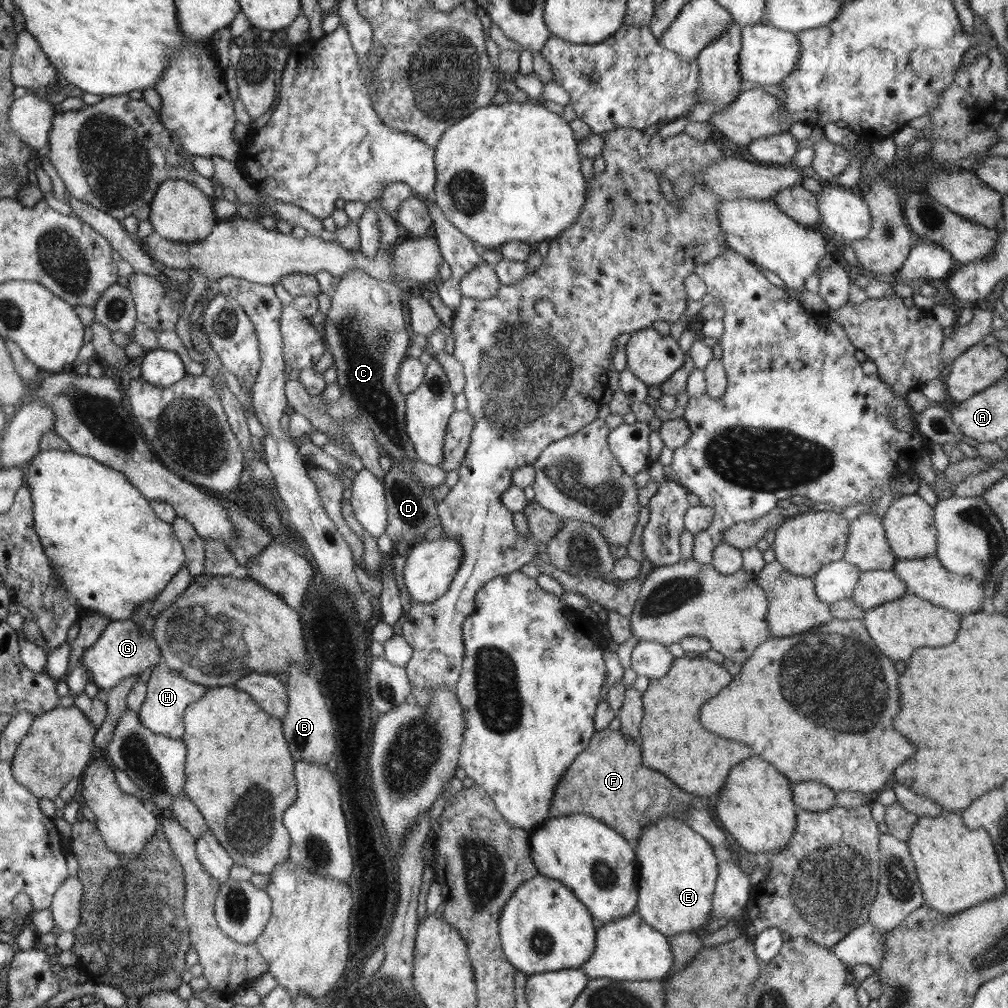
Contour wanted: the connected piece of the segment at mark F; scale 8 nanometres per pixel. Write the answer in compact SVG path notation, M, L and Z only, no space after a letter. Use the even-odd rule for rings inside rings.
M606 728L594 732L588 746L576 756L568 772L560 778L549 814L552 819L568 814L588 814L615 829L635 847L647 824L656 823L660 818L684 822L690 806L690 794L682 792L664 774L642 766L642 754L638 744L634 744L632 739L624 737L619 731ZM654 796L660 802L660 806L654 806L656 812L652 812L652 808L646 810ZM648 812L652 812L652 816L648 816Z

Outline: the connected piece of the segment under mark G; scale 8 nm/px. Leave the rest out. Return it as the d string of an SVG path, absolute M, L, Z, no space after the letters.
M130 618L126 620L109 621L108 626L102 631L100 638L92 647L86 649L80 665L88 667L91 680L94 685L108 690L116 687L120 682L128 678L139 678L147 668L154 667L162 660L159 646L155 643L149 625L137 626Z

